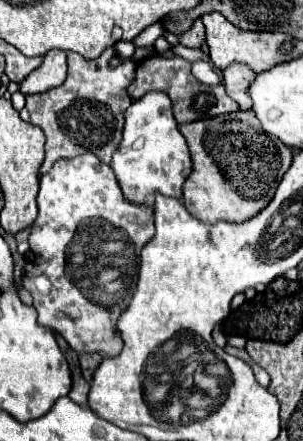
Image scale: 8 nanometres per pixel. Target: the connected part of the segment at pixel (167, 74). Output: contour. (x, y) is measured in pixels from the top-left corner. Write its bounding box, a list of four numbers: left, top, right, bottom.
[127,50,239,123]

